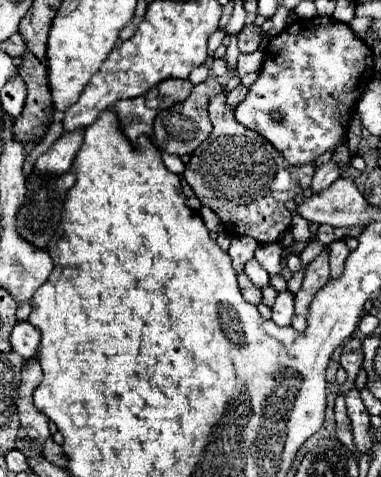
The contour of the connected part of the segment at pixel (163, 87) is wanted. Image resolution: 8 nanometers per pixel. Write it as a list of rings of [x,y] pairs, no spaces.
[[[164,80],[164,84],[156,84],[156,88],[152,88],[152,92],[146,94],[146,104],[148,108],[164,110],[172,104],[186,100],[190,92],[192,84],[188,80]]]

